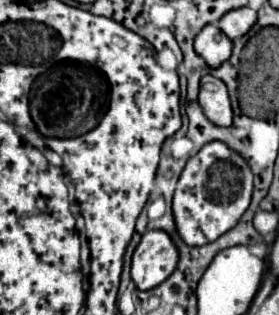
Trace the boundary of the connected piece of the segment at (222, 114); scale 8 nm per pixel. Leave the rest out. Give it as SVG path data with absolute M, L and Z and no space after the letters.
M206 74L200 82L202 82L202 88L198 94L198 104L202 106L204 116L216 126L230 126L232 106L230 106L230 98L224 82L214 78L212 74Z

